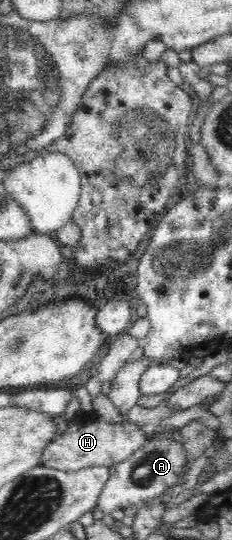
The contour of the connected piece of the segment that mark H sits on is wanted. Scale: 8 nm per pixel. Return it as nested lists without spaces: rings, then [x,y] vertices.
[[[79,411],[75,419],[69,423],[66,432],[58,434],[53,438],[53,441],[45,448],[39,465],[45,467],[55,468],[56,470],[63,470],[66,472],[77,472],[89,466],[115,466],[119,462],[125,462],[129,456],[133,456],[135,452],[139,452],[141,448],[145,448],[145,443],[149,442],[144,432],[138,428],[136,424],[125,422],[124,424],[111,424],[99,419],[98,415],[93,415],[93,411],[89,414],[87,412]]]

